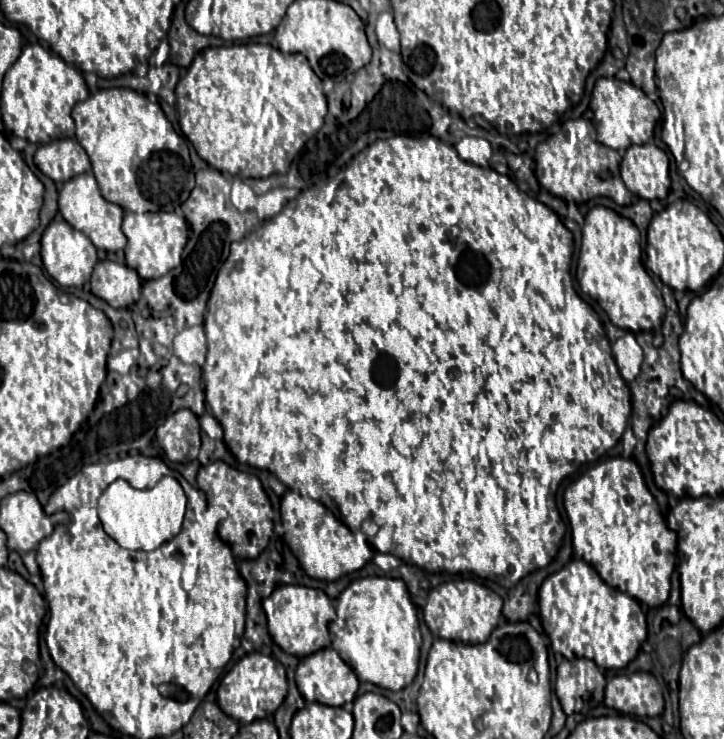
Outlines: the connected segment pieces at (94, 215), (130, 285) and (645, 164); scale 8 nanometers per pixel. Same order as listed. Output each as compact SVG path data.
M86 172L80 176L74 176L72 180L64 182L60 194L58 194L58 208L60 214L64 216L64 220L84 232L98 250L106 250L106 252L120 252L126 246L126 236L122 232L122 218L124 218L124 210L118 204L112 204L108 200L104 200L104 196L100 194L100 188L96 184L94 174Z
M102 260L96 264L92 278L92 294L106 300L114 308L126 308L140 298L140 276L134 268Z
M654 144L630 146L620 164L626 188L644 200L662 200L670 190L668 156Z

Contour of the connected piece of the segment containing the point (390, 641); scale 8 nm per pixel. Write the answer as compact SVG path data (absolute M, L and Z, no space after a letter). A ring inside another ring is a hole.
M366 576L366 578L358 578L354 582L350 582L346 586L346 590L338 596L338 602L336 602L336 620L330 624L330 636L334 638L332 646L340 654L340 657L346 664L352 666L352 670L360 682L369 682L380 688L386 688L386 690L402 690L404 686L408 686L410 682L414 680L418 672L418 664L420 658L420 647L422 644L422 636L419 628L418 610L417 607L412 604L412 598L408 594L408 588L404 584L404 580L400 578L382 578L382 576Z

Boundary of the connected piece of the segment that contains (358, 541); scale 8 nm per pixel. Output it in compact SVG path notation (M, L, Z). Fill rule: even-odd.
M288 490L282 498L280 512L288 540L296 550L294 554L306 574L312 578L338 580L344 574L360 570L374 556L374 550L364 536L354 534L346 524L336 520L320 502L312 500L310 496L304 496L296 490Z

